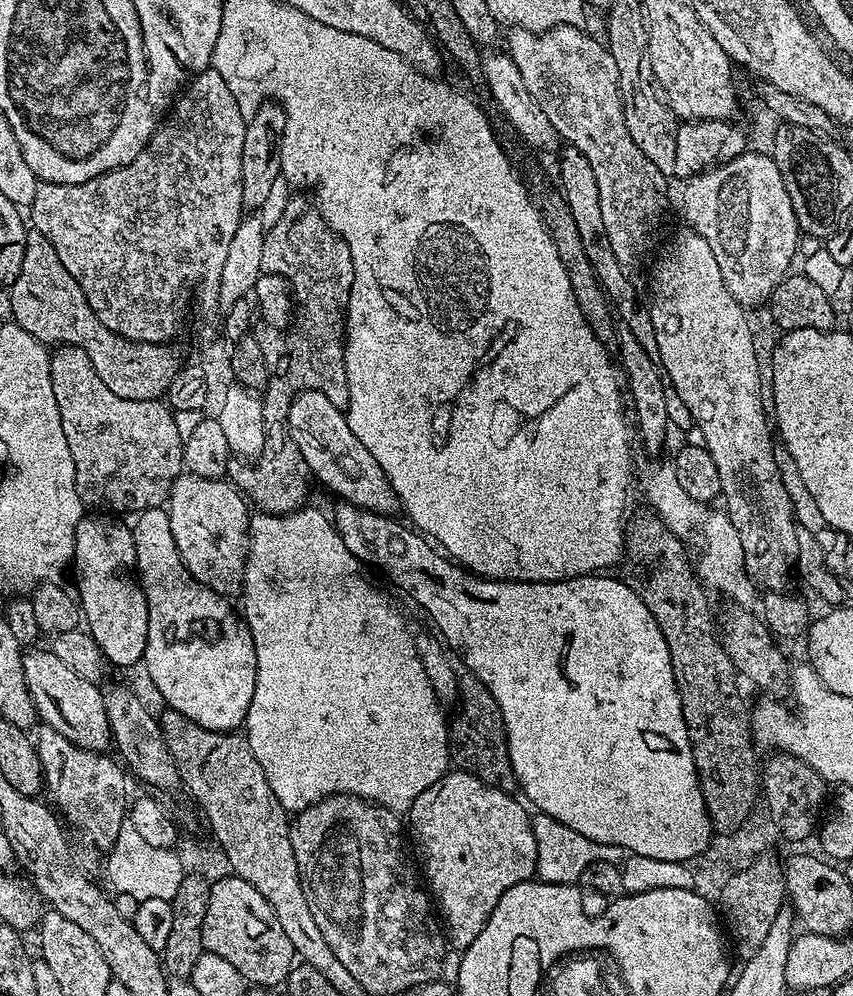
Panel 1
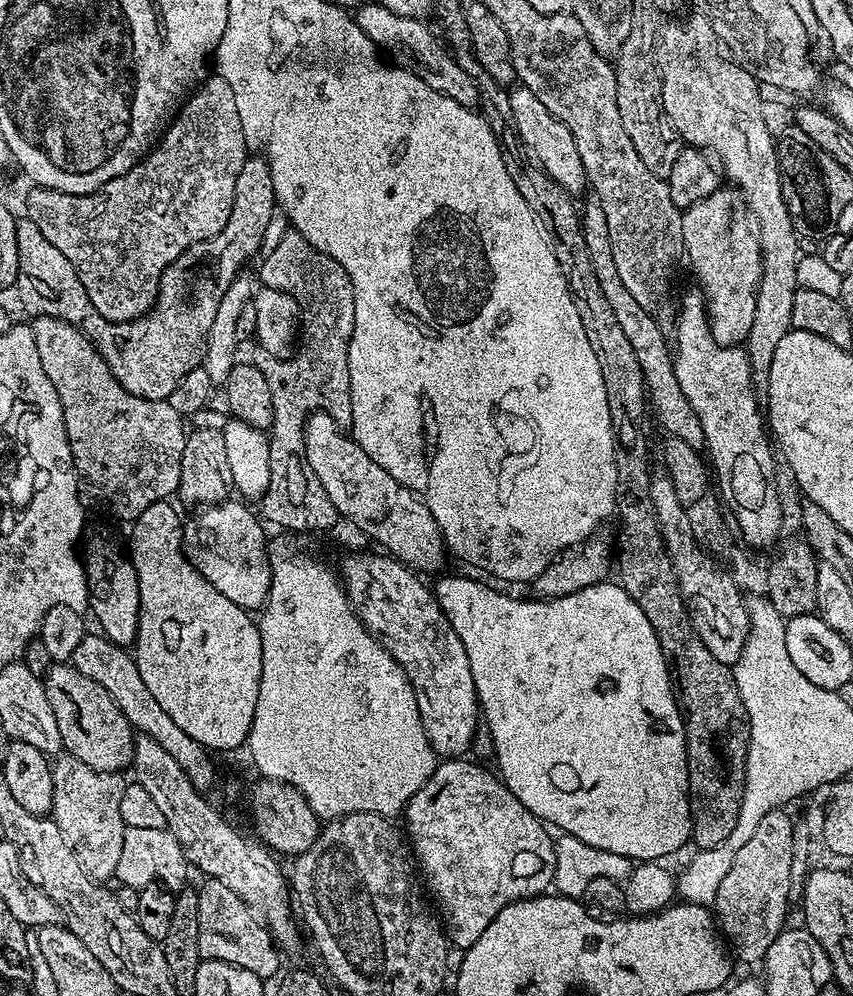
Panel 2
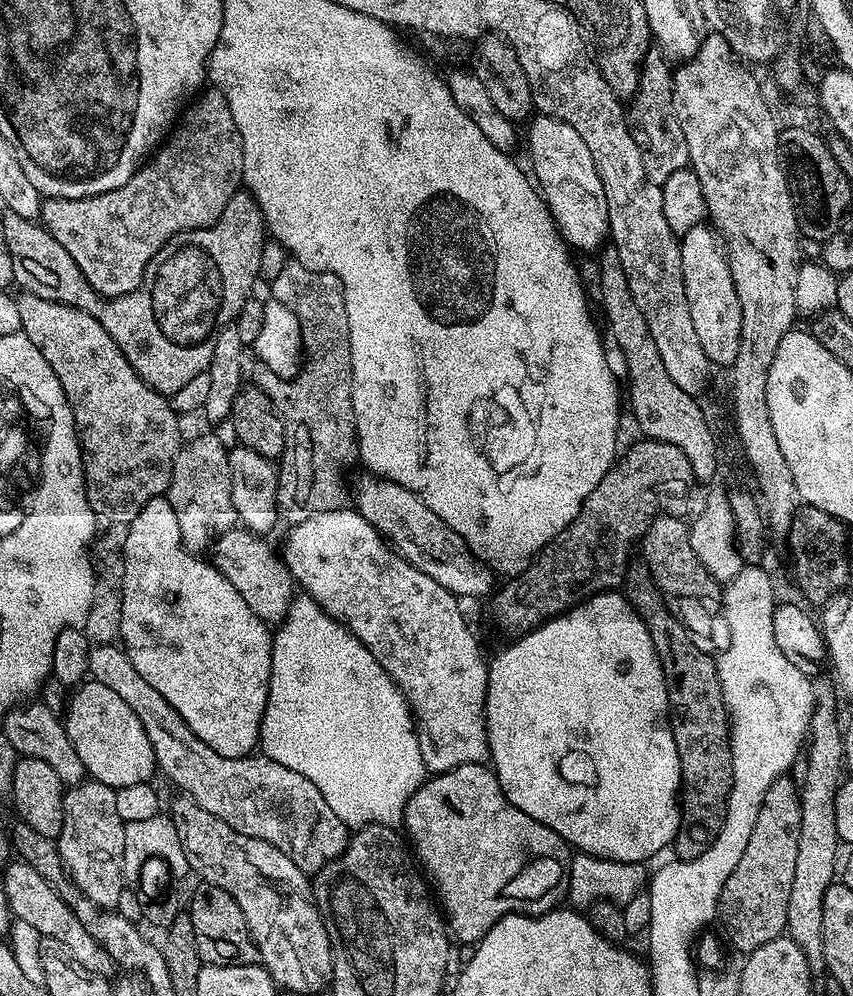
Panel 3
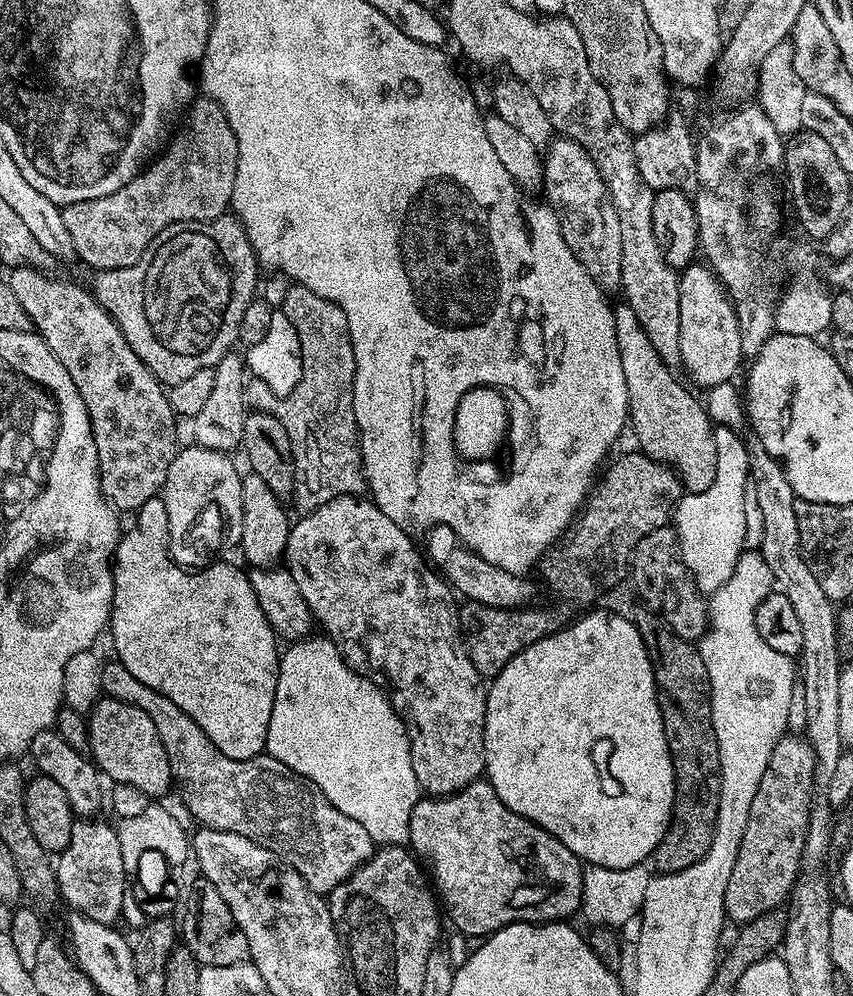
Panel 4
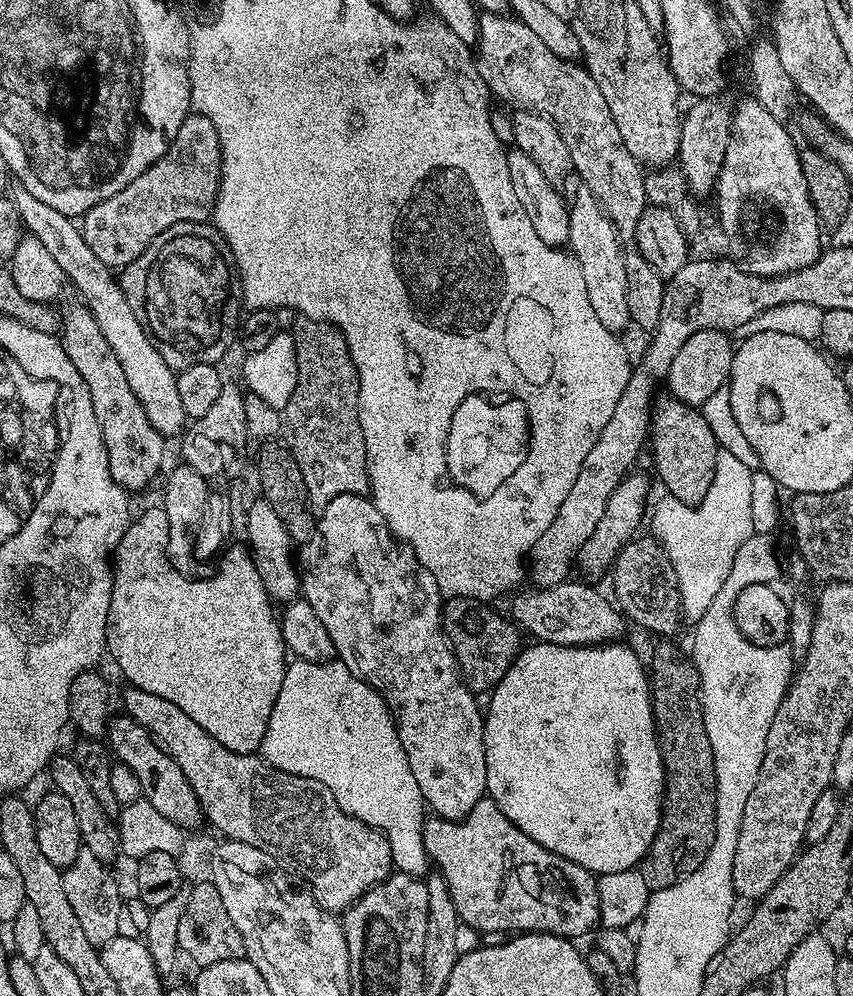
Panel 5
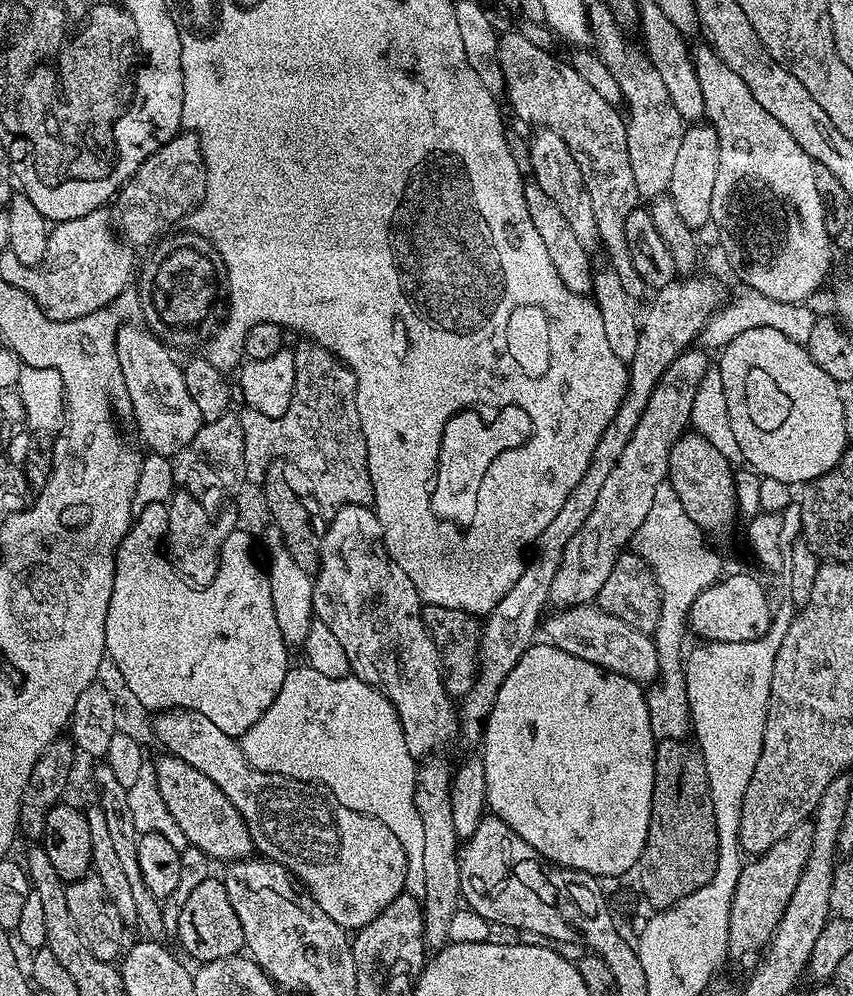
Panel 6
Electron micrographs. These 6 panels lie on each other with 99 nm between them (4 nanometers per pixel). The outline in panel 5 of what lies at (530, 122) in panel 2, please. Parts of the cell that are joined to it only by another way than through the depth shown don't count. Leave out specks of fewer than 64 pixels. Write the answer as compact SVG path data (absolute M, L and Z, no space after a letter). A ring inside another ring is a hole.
M577 187L568 204L570 238L568 244L571 255L576 258L578 274L584 283L584 295L590 302L592 316L598 318L608 332L623 333L624 327L632 324L630 306L626 303L626 262L620 236L604 208L594 198L589 188Z

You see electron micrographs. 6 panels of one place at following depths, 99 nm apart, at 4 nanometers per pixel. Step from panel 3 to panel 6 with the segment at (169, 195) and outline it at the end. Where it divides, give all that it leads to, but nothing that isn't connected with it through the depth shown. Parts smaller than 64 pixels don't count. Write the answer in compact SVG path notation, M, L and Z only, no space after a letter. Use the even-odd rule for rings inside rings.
M181 131L170 142L161 144L156 153L146 158L146 162L142 162L142 166L124 183L114 200L115 227L133 249L147 249L165 231L163 228L167 224L183 221L188 213L195 212L205 194L206 166L200 139L194 132Z

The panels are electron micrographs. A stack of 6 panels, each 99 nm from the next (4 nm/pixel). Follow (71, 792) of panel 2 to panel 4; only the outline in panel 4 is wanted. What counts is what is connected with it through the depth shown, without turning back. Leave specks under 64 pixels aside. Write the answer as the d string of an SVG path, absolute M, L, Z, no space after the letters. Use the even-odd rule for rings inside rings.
M100 818L77 819L70 830L70 846L58 853L54 863L59 899L64 899L71 911L109 926L121 919L126 873L122 866L122 846L118 846L118 834L111 823L103 824Z

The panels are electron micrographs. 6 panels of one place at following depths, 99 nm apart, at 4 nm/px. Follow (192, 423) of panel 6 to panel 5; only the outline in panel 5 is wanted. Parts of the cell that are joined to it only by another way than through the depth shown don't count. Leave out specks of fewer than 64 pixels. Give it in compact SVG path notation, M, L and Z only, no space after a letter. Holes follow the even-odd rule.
M20 190L15 193L16 209L29 235L38 238L46 251L54 257L54 262L62 266L68 276L68 283L74 289L75 295L83 300L90 310L94 322L98 322L98 330L110 342L110 350L118 362L122 362L122 370L126 373L126 380L138 398L142 410L146 410L146 418L150 418L150 426L161 432L164 437L179 437L186 427L186 417L182 406L182 397L178 394L176 372L166 366L166 358L158 354L154 342L144 332L144 327L138 322L134 310L130 310L130 302L126 294L120 289L119 279L113 269L107 268L86 246L83 231L77 221L71 216L54 210L54 206L46 206L46 202L38 202L34 194Z

